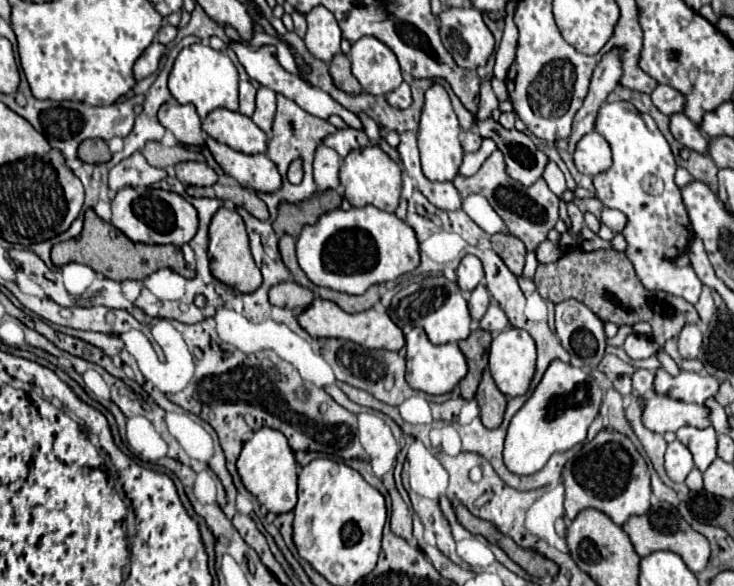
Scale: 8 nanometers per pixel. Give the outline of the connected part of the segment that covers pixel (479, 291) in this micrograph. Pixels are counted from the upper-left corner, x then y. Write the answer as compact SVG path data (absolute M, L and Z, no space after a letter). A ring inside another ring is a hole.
M478 285L478 287L472 291L470 299L468 299L468 311L470 311L472 321L480 321L480 319L484 317L484 313L486 313L488 305L490 305L488 289L486 289L484 285Z

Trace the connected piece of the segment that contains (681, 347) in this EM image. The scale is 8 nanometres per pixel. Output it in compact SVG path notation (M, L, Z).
M688 325L678 335L678 353L682 359L696 359L702 347L702 333L696 325Z

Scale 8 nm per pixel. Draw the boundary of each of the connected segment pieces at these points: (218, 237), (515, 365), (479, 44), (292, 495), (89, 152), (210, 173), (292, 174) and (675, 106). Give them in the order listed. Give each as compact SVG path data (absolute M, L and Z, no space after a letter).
M220 207L210 223L210 271L212 275L226 283L232 289L238 289L240 293L252 293L262 285L262 273L256 267L250 247L248 247L248 235L242 217L236 211L230 211L226 207Z
M508 329L492 339L490 373L506 397L526 395L536 371L536 343L524 329Z
M444 9L440 35L456 65L464 69L484 67L494 53L494 35L478 9Z
M262 427L254 431L254 435L244 443L242 453L236 461L240 479L244 487L258 499L260 505L264 505L272 513L288 513L296 505L296 477L298 477L298 465L294 461L294 453L286 441L286 437L272 429Z
M86 139L84 143L80 143L78 147L78 157L84 163L104 163L112 157L108 145L102 139Z
M186 161L186 163L178 163L174 169L176 169L178 181L184 183L184 185L208 187L208 185L214 185L216 179L218 179L218 175L214 173L214 169L208 167L206 163Z
M294 159L294 161L290 163L290 169L288 169L288 181L298 185L298 183L302 181L302 177L304 177L304 171L302 171L302 159Z
M658 85L650 97L652 97L654 107L662 111L664 115L674 115L684 109L684 97L668 85Z

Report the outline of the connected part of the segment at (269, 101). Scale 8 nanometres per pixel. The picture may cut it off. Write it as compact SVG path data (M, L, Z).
M266 87L258 89L256 95L256 111L252 115L252 121L262 129L262 131L270 131L272 129L272 121L276 115L276 93L268 91Z

